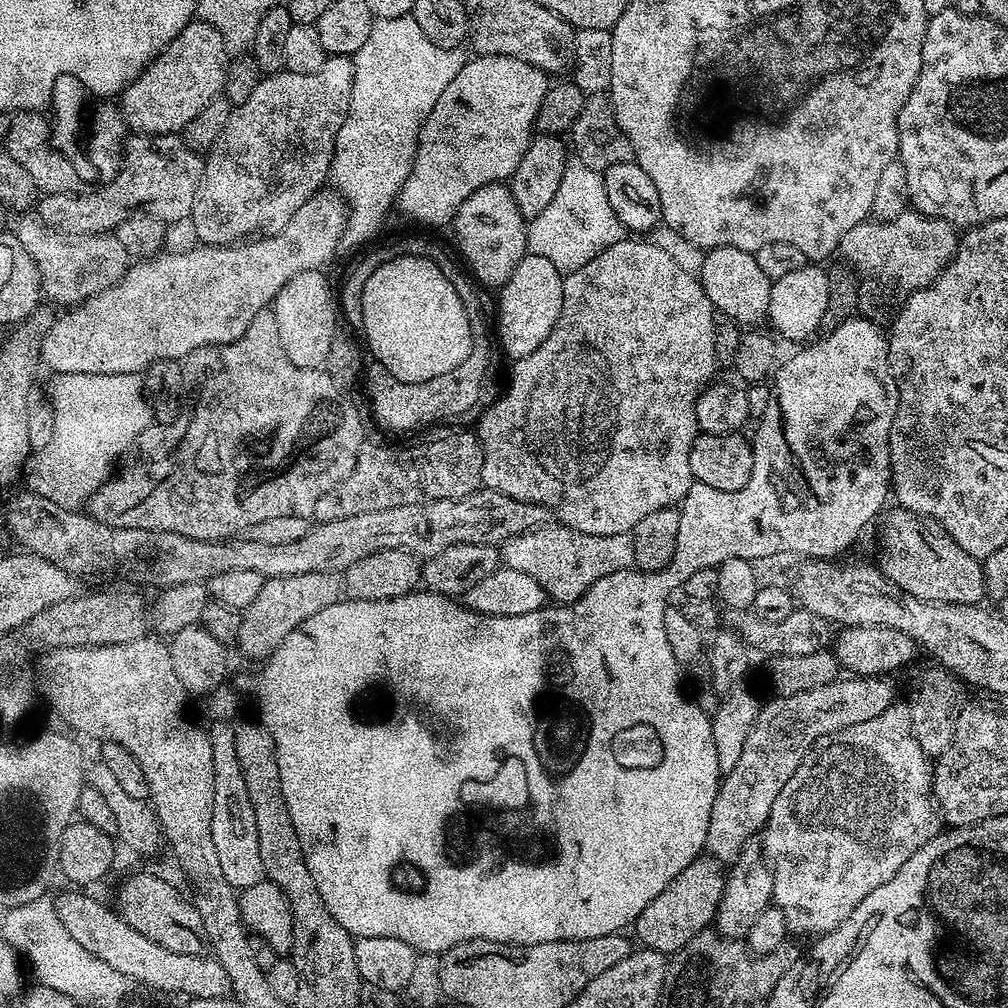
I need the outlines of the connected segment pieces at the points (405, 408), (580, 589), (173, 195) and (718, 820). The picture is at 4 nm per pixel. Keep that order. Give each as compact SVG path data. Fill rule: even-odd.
M408 236L389 243L387 246L392 252L408 252L408 248L424 248L424 252L436 252L436 256L441 258L439 262L441 270L446 274L446 278L450 278L454 290L458 290L458 298L462 298L462 306L466 306L466 314L472 327L472 353L464 359L462 366L458 366L450 374L442 374L426 382L402 382L390 375L380 364L369 363L369 368L367 365L368 400L372 403L373 418L382 427L389 428L392 432L413 431L412 433L415 433L417 430L451 421L448 420L451 416L460 416L463 412L473 411L476 408L478 394L485 380L488 379L488 368L494 363L494 356L492 356L494 332L492 328L484 332L484 315L488 312L480 312L480 303L485 301L485 297L483 295L472 296L473 277L463 267L460 269L439 243L424 236ZM415 428L420 429L415 430Z
M537 526L531 532L523 532L505 540L499 545L500 558L503 567L530 574L530 578L542 586L549 601L557 605L573 604L579 596L586 594L586 590L590 590L590 586L594 586L594 582L598 582L598 578L606 578L606 574L633 567L634 542L627 532L599 536L582 534L563 526L544 527Z
M175 132L165 136L136 134L126 145L124 166L117 176L91 190L47 194L43 197L44 210L40 210L38 215L45 224L65 236L115 233L116 227L126 217L141 211L145 206L147 211L162 221L187 221L194 210L204 162L205 157L197 149L191 148L183 135Z
M839 678L832 684L812 689L809 692L793 696L777 695L776 700L765 703L760 709L758 718L746 738L746 746L742 746L742 754L738 762L734 762L734 770L730 770L721 779L720 789L714 802L714 810L710 810L710 830L706 834L706 852L715 856L721 864L731 865L742 854L742 850L753 839L752 836L761 831L768 823L768 815L774 806L774 798L778 798L778 790L790 782L790 774L798 770L802 758L824 736L842 730L846 726L854 726L858 722L866 722L882 710L889 708L897 699L896 688L888 678Z

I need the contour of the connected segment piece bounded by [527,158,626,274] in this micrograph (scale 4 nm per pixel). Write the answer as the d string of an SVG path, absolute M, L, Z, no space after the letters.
M575 158L569 159L553 200L538 218L527 225L527 230L528 252L547 258L561 274L586 266L590 258L602 254L602 250L614 246L626 236L624 224L618 214L614 214L610 198L606 198L603 175Z

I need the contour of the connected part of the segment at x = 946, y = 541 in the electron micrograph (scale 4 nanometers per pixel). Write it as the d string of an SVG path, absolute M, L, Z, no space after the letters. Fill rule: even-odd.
M899 506L893 509L888 517L883 517L884 525L880 528L880 573L890 578L890 582L902 586L902 590L923 600L933 600L939 604L979 605L983 601L980 599L985 599L986 596L983 563L966 554L966 550L962 550L958 542L954 542L954 538L950 538L935 520L927 516L917 516L915 512Z

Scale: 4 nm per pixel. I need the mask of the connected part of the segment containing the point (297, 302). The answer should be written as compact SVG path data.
M320 270L294 274L270 305L274 318L278 318L278 338L282 342L282 350L286 350L286 358L290 358L294 366L323 366L326 354L330 354L330 342L334 342L334 334L338 330L338 296L335 291L332 293L332 284L324 274Z

